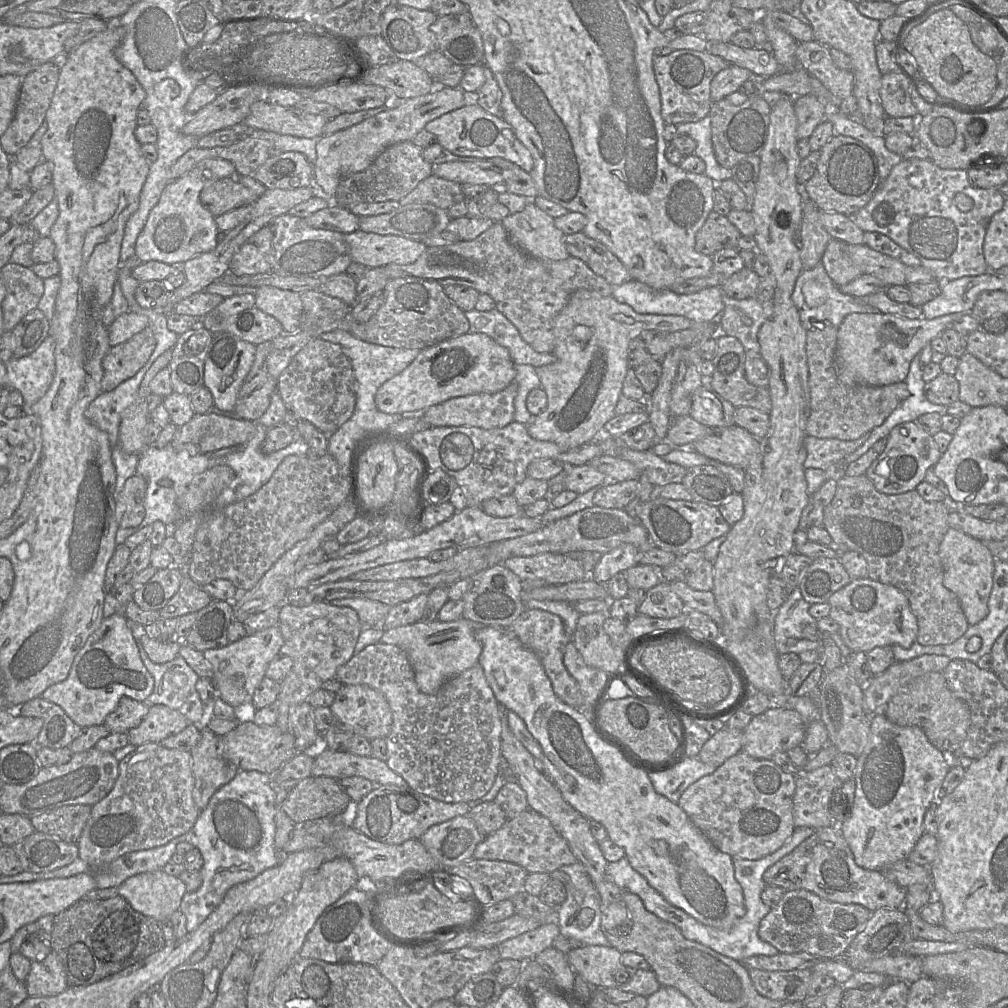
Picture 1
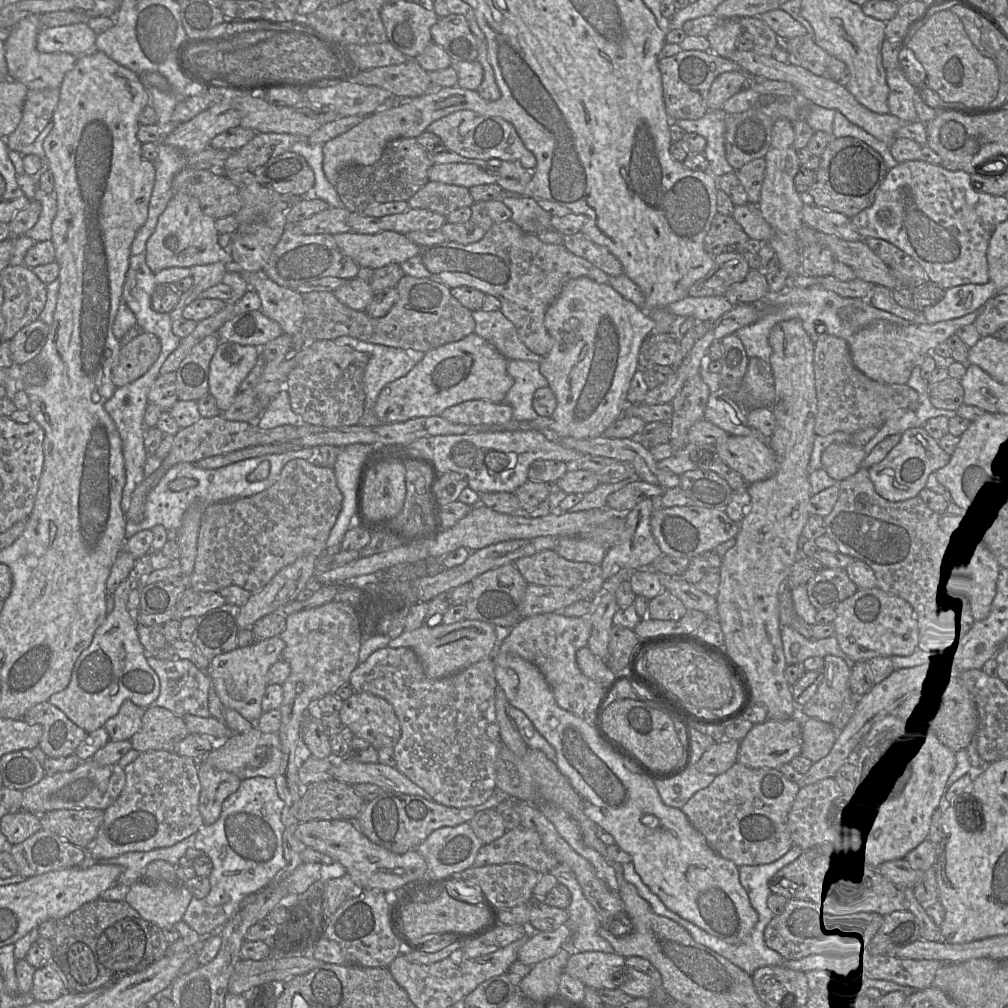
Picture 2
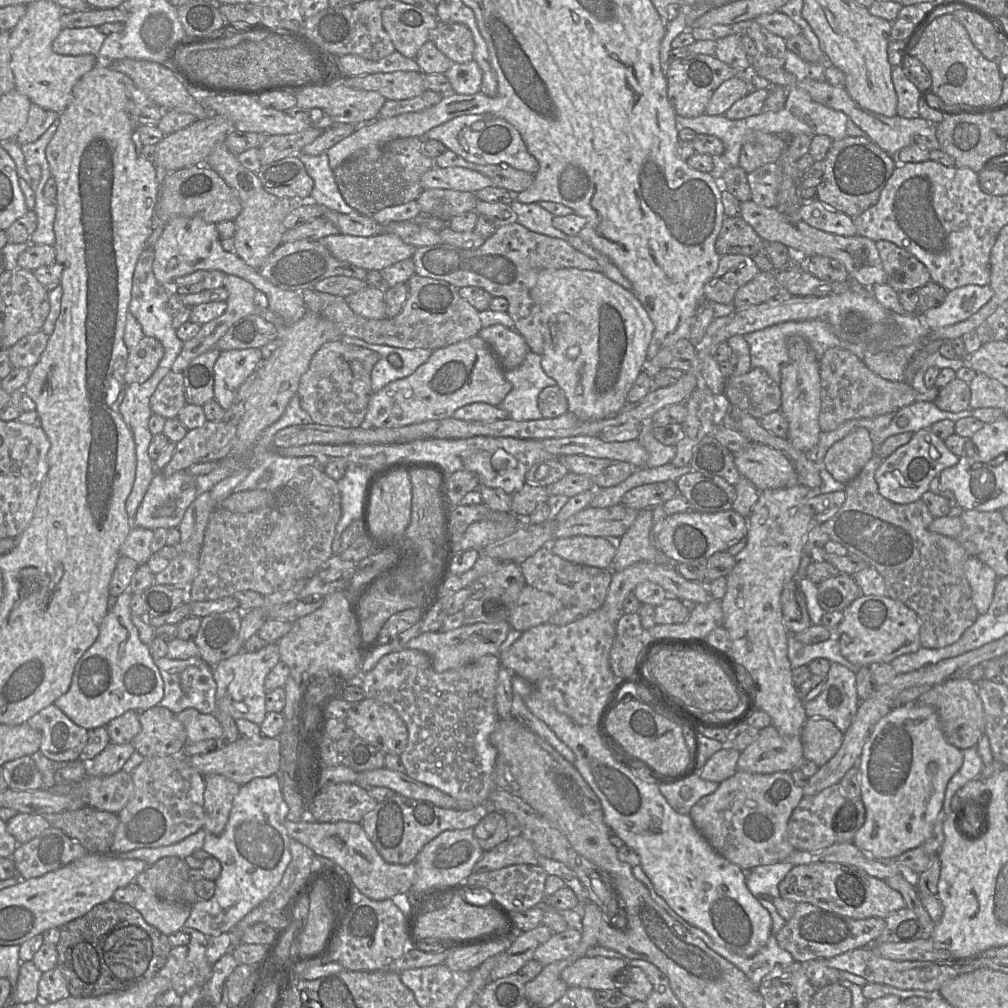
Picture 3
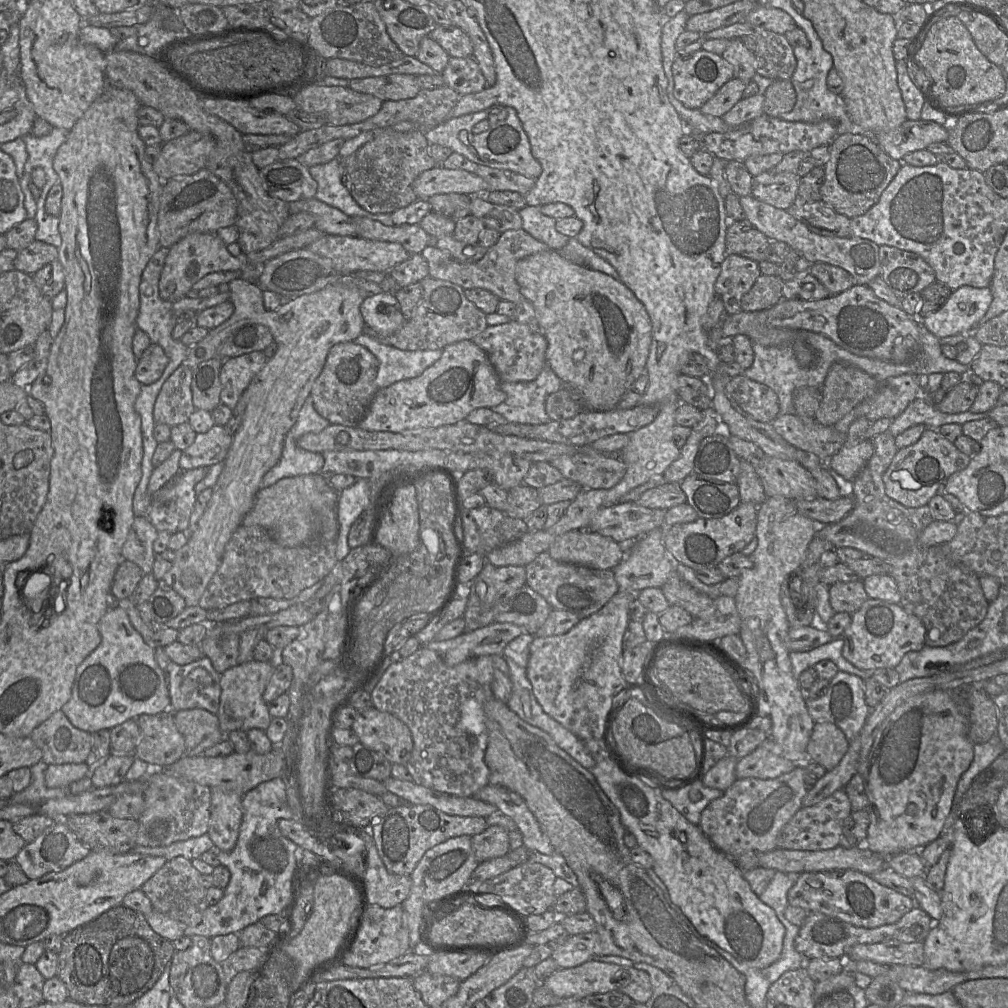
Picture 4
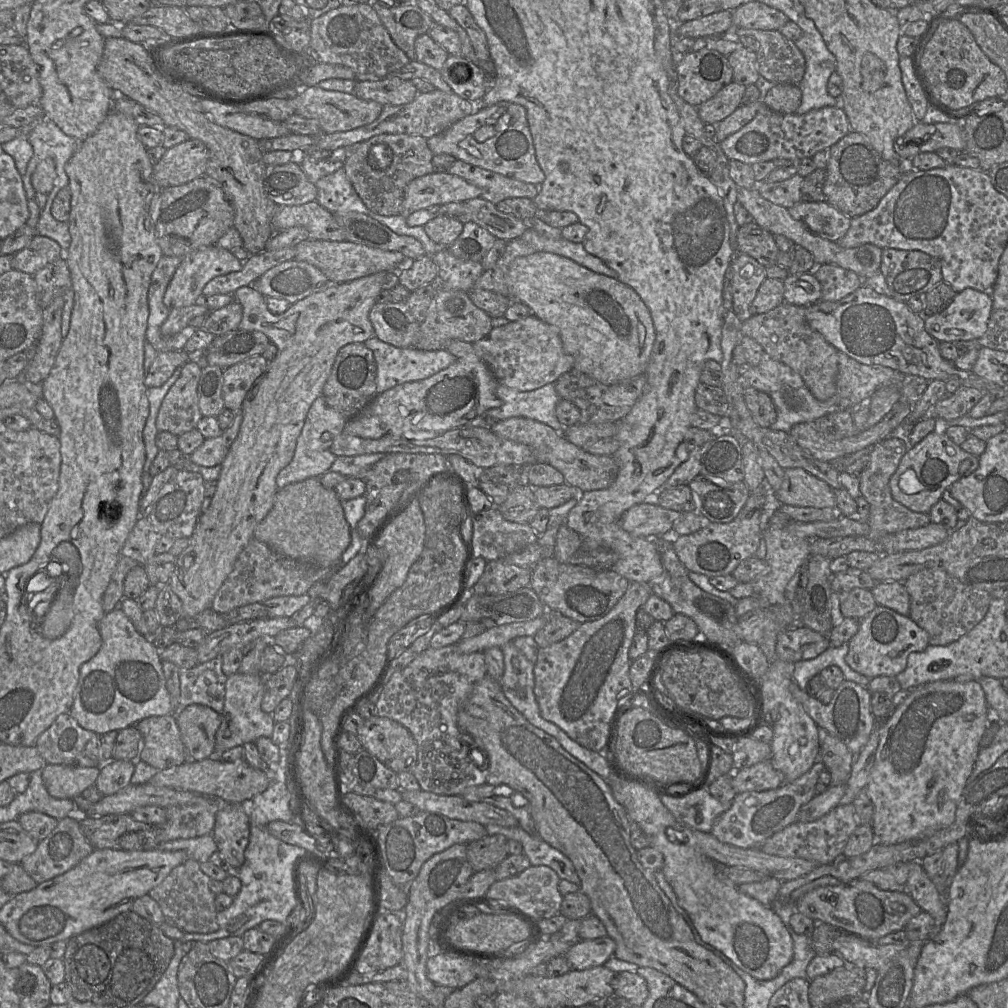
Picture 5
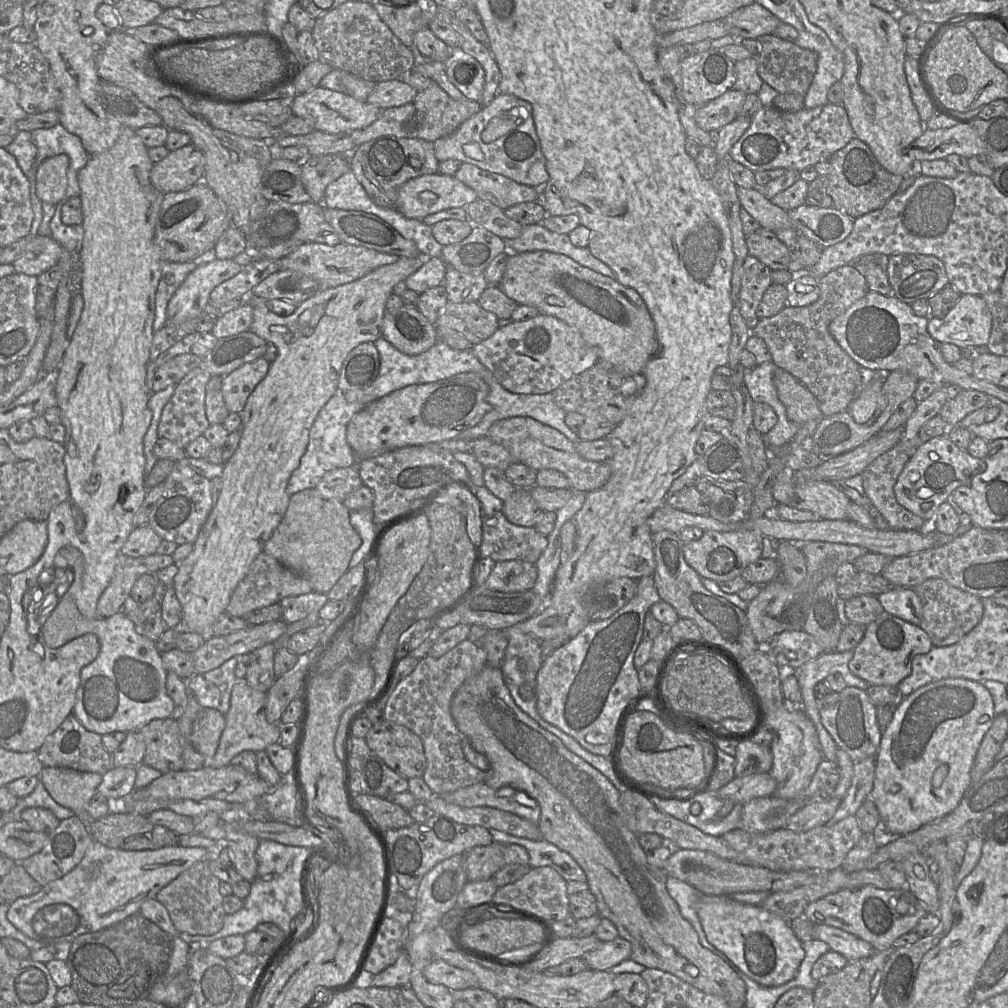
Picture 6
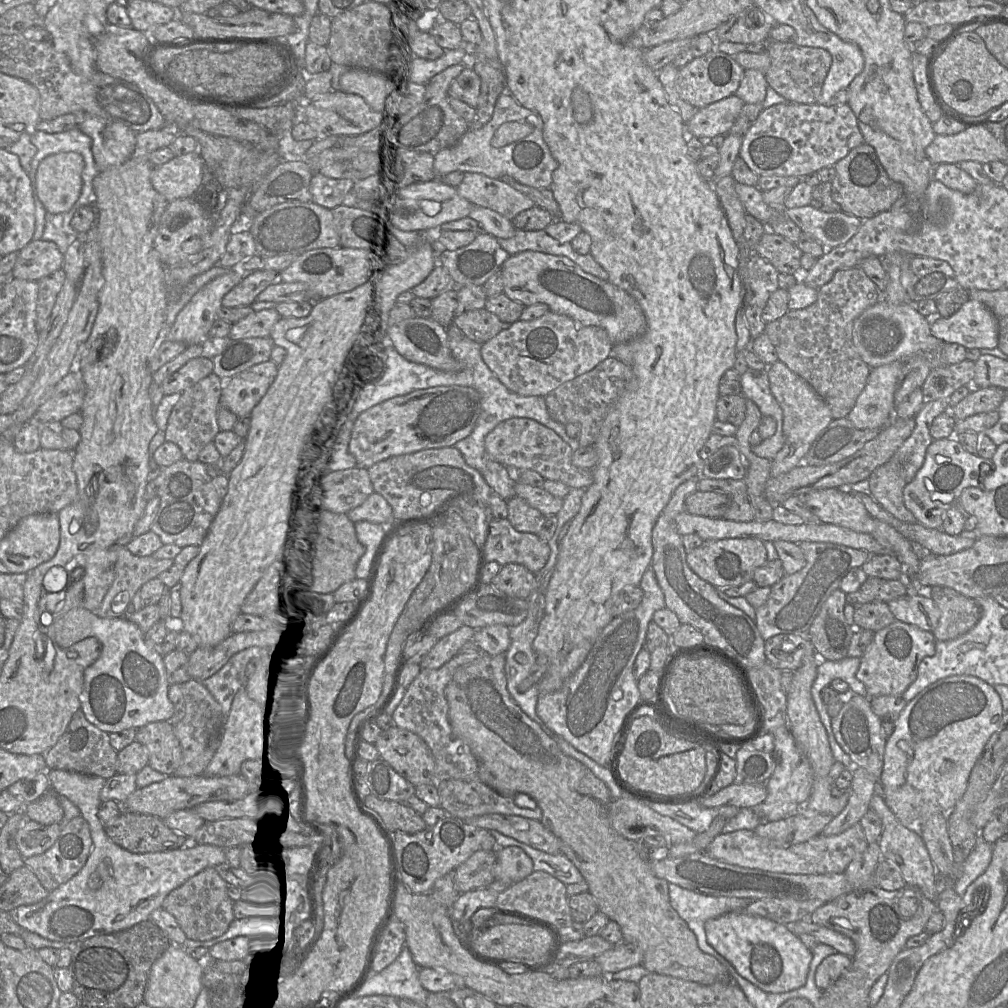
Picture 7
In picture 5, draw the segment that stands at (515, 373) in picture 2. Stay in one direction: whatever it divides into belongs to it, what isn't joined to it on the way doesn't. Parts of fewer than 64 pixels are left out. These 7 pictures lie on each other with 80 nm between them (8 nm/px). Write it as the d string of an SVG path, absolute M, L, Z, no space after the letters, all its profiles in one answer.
M498 383L496 395L503 402L500 407L489 409L485 416L493 421L508 418L529 418L544 423L562 433L565 427L559 422L555 408L561 399L555 383L546 384L532 391L518 391Z

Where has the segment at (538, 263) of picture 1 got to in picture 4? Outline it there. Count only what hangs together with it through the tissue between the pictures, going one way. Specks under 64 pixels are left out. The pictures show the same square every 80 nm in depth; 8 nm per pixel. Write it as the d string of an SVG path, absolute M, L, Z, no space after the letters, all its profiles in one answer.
M518 229L501 233L498 241L488 248L481 259L475 262L460 262L454 259L449 252L430 245L423 249L421 255L428 263L429 277L452 282L464 290L474 288L488 290L500 300L506 300L515 305L514 321L526 324L533 330L539 330L535 310L520 292L515 277L515 266L519 260L525 257L547 251L554 250L532 237L524 229Z

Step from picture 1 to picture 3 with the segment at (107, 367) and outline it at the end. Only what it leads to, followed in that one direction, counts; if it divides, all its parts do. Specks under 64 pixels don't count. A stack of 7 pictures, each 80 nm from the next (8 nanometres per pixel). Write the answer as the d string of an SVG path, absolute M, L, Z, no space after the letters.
M144 336L139 343L128 349L124 379L128 385L147 381L157 369L164 355L164 347L154 337Z

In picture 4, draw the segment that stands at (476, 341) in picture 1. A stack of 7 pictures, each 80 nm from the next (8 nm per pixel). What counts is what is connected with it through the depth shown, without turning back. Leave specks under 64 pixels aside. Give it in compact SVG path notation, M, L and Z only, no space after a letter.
M463 340L442 349L441 357L419 376L378 389L357 427L366 431L397 433L410 429L451 425L466 420L468 414L475 409L492 408L505 400L506 394L501 389L501 380L487 354L472 340Z

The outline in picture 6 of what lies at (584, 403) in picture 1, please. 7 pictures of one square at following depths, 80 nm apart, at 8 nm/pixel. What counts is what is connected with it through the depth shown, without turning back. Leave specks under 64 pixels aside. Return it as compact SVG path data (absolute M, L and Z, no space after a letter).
M544 250L510 253L499 286L518 305L533 306L577 330L587 344L598 349L600 361L621 374L643 373L656 350L655 325L641 296L564 254Z

